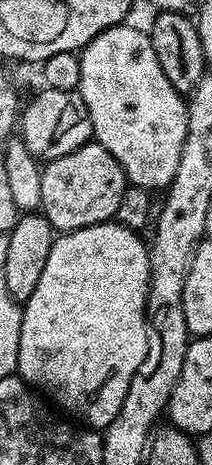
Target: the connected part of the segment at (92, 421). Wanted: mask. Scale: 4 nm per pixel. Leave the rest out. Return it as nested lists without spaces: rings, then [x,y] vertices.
[[[115,227],[91,229],[90,231],[65,236],[46,271],[46,279],[42,279],[42,287],[38,287],[38,291],[28,301],[28,314],[26,315],[24,342],[22,343],[22,359],[20,360],[22,375],[31,385],[35,385],[45,398],[55,402],[65,414],[79,419],[89,427],[107,427],[114,419],[114,415],[118,415],[118,411],[122,411],[122,403],[126,403],[126,395],[130,395],[130,387],[136,376],[142,371],[142,366],[146,361],[144,304],[148,302],[148,259],[145,246],[140,246],[136,241],[139,240],[133,234],[124,233],[123,230]]]

